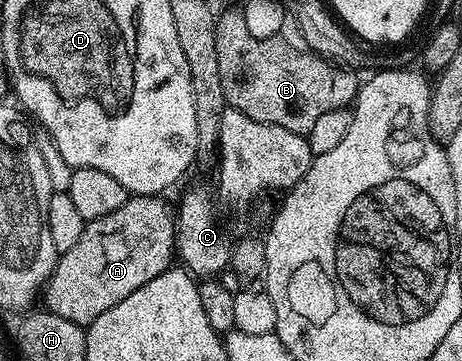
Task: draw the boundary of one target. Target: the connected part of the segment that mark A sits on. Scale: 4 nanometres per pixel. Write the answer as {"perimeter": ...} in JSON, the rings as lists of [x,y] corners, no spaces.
{"perimeter":[[[133,195],[115,213],[88,220],[78,243],[60,252],[57,267],[43,288],[44,306],[67,321],[88,325],[111,305],[119,305],[123,297],[131,297],[139,285],[169,270],[175,259],[177,221],[174,208],[163,200],[156,195]]]}

